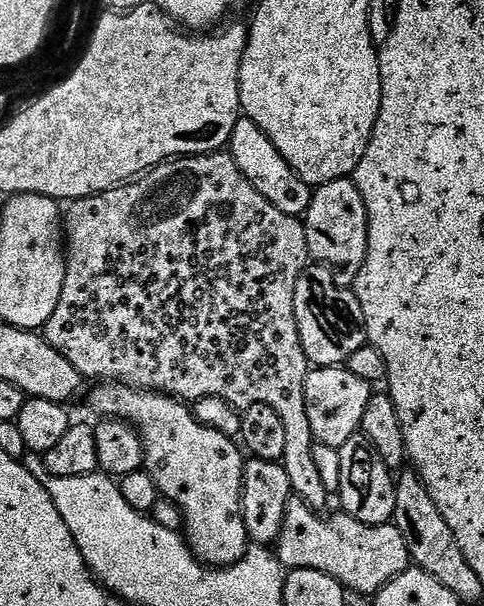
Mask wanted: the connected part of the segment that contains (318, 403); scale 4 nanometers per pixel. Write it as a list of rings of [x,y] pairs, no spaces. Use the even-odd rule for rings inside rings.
[[[317,366],[307,371],[305,380],[305,412],[309,416],[309,428],[320,446],[340,447],[354,434],[360,433],[365,408],[373,395],[372,383],[353,376],[342,366]]]

